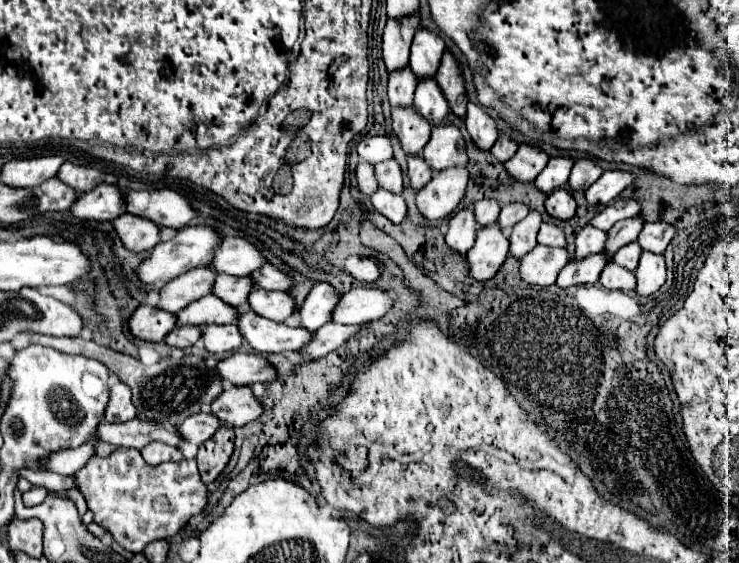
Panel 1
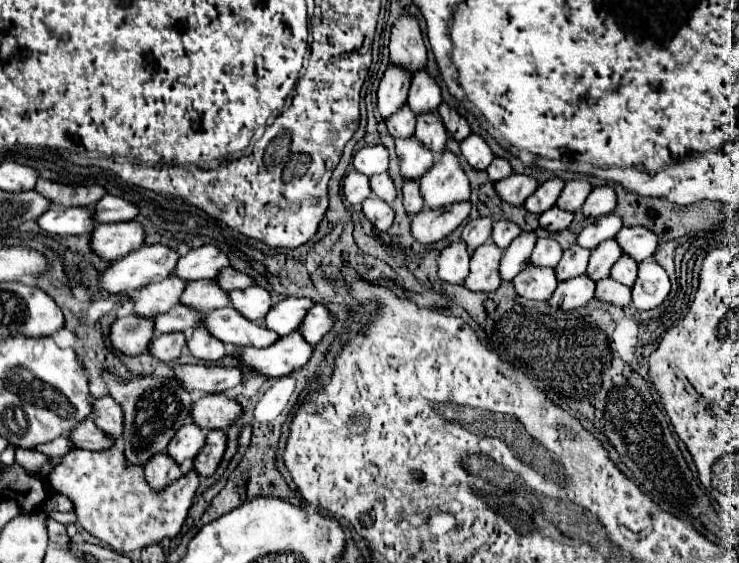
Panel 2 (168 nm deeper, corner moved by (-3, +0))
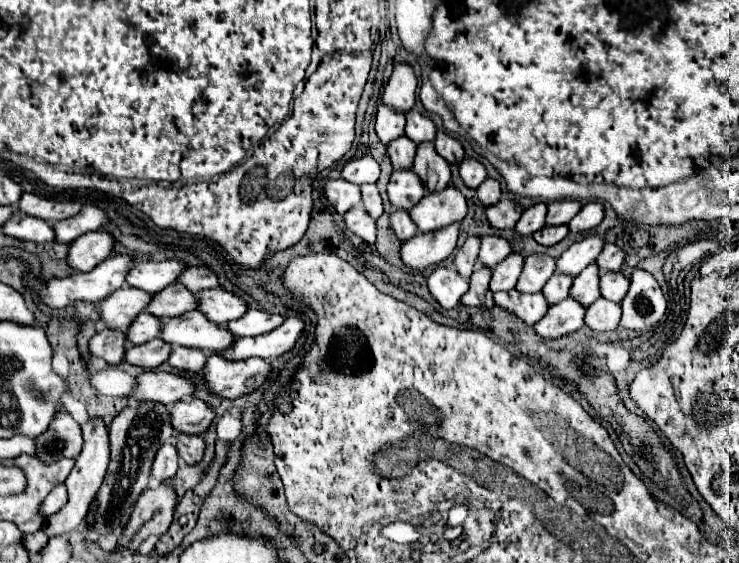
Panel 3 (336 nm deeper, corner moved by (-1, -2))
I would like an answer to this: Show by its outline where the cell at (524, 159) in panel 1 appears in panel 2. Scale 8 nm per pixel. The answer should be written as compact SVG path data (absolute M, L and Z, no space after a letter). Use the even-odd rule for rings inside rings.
M511 174L509 178L497 182L495 190L503 202L509 202L511 206L521 206L525 198L529 198L529 194L537 190L537 180L521 174Z

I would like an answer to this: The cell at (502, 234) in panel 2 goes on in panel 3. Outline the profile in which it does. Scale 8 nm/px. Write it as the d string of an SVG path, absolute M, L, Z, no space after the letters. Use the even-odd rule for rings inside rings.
M483 236L481 238L481 252L479 252L479 262L483 266L493 268L501 260L505 260L511 252L511 242L501 236Z

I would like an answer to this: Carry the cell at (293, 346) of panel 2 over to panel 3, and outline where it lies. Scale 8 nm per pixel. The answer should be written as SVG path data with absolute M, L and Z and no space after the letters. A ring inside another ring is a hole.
M211 354L205 364L207 388L219 398L241 398L255 392L271 374L271 364L263 358L227 360Z

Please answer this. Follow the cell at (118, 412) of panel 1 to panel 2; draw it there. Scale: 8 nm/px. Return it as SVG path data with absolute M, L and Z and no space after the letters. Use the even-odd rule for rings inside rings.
M103 396L103 398L95 400L93 402L93 414L95 414L95 424L101 432L109 434L113 440L121 438L123 410L111 396Z

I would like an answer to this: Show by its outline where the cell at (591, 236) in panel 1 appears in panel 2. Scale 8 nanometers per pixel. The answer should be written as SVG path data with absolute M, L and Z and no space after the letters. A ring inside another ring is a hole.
M575 244L571 248L567 248L563 252L561 262L555 268L557 282L567 282L571 278L577 278L577 276L585 274L585 268L587 268L587 262L589 262L589 254L591 254L591 250L585 250L585 248L575 246Z

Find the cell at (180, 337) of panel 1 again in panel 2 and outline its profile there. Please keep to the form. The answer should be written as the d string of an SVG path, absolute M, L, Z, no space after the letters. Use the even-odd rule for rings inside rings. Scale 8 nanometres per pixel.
M171 332L171 334L161 334L149 344L149 354L155 356L161 362L173 362L179 358L179 352L185 348L185 336L183 332Z

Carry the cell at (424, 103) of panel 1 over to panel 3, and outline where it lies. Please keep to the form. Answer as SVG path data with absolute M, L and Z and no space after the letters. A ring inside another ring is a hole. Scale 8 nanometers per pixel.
M423 142L417 146L413 168L415 172L419 172L421 180L425 182L427 192L443 190L451 182L449 164L435 152L433 142Z

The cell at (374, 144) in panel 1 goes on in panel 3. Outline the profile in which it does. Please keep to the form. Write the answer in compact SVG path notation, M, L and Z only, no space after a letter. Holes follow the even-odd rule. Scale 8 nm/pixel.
M371 154L367 156L361 156L361 158L355 158L351 162L347 162L347 166L343 168L341 176L353 184L365 184L365 182L377 182L379 178L379 164L375 162L375 158Z

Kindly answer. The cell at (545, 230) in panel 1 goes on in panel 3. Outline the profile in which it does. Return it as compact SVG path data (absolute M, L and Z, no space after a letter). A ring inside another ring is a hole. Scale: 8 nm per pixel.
M541 254L527 256L525 268L517 282L517 290L519 292L539 292L545 286L545 282L553 276L555 266L557 264L551 256L541 256Z

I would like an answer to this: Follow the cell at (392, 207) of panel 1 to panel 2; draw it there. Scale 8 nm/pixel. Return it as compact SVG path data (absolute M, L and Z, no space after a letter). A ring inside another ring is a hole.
M375 196L367 198L363 204L361 204L361 212L365 214L365 218L375 226L375 230L379 232L387 232L389 226L393 224L393 218L395 218L395 212L391 210L391 206Z

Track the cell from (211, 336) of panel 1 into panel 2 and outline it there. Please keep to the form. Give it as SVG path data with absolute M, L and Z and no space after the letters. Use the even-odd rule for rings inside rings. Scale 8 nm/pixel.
M193 328L193 332L189 334L187 348L191 356L195 356L197 360L205 360L205 362L215 362L225 356L225 344L211 338L207 330L199 330L199 328Z

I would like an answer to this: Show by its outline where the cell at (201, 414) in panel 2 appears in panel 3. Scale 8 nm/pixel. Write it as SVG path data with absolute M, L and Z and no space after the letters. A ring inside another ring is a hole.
M179 400L171 408L173 428L185 434L205 434L215 418L215 408L203 400Z

